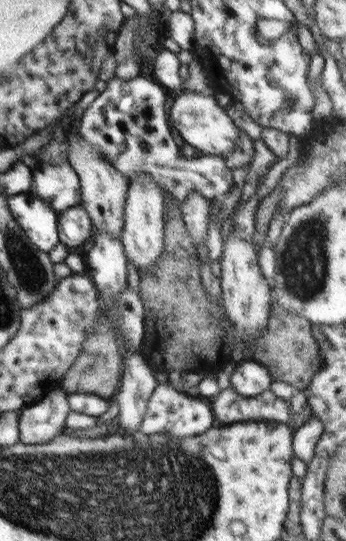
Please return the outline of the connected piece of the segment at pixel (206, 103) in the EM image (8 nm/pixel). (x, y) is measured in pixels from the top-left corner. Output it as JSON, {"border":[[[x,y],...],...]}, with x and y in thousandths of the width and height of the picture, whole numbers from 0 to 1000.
{"border":[[[523,165],[506,176],[486,213],[491,229],[538,264],[581,277],[598,288],[656,287],[676,277],[694,237],[650,209],[650,200],[633,196],[616,177],[587,176],[569,168]]]}

